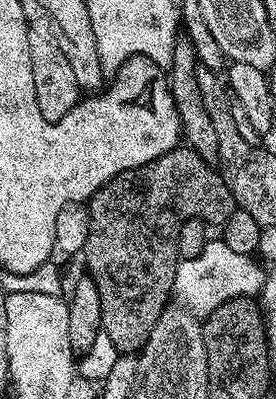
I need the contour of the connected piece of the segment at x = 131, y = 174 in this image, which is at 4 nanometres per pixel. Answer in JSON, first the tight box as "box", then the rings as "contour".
{"box":[82,146,236,353],"contour":[[[177,146],[103,184],[87,201],[86,207],[92,221],[82,259],[88,267],[85,268],[87,275],[91,276],[94,286],[98,286],[98,298],[102,298],[102,330],[110,342],[114,342],[117,353],[139,353],[148,341],[148,332],[154,330],[173,295],[172,283],[181,259],[178,230],[187,220],[203,220],[209,226],[223,226],[230,214],[236,212],[236,199],[230,194],[230,186],[223,175],[213,165],[206,163],[193,148]]]}

